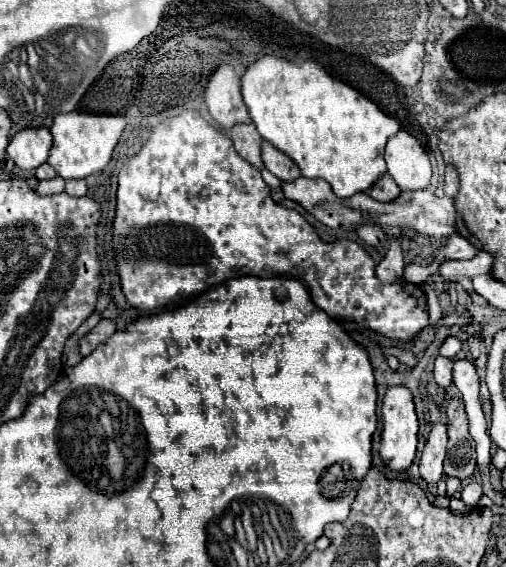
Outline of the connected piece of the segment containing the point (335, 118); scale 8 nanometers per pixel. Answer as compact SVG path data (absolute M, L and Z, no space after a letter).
M265 55L255 61L241 77L241 93L261 137L289 155L301 169L303 177L325 179L337 197L351 197L355 193L367 191L379 177L387 173L383 149L387 139L399 131L399 123L393 117L387 117L375 103L359 95L349 85L327 75L321 65L307 61L299 67L291 61Z

